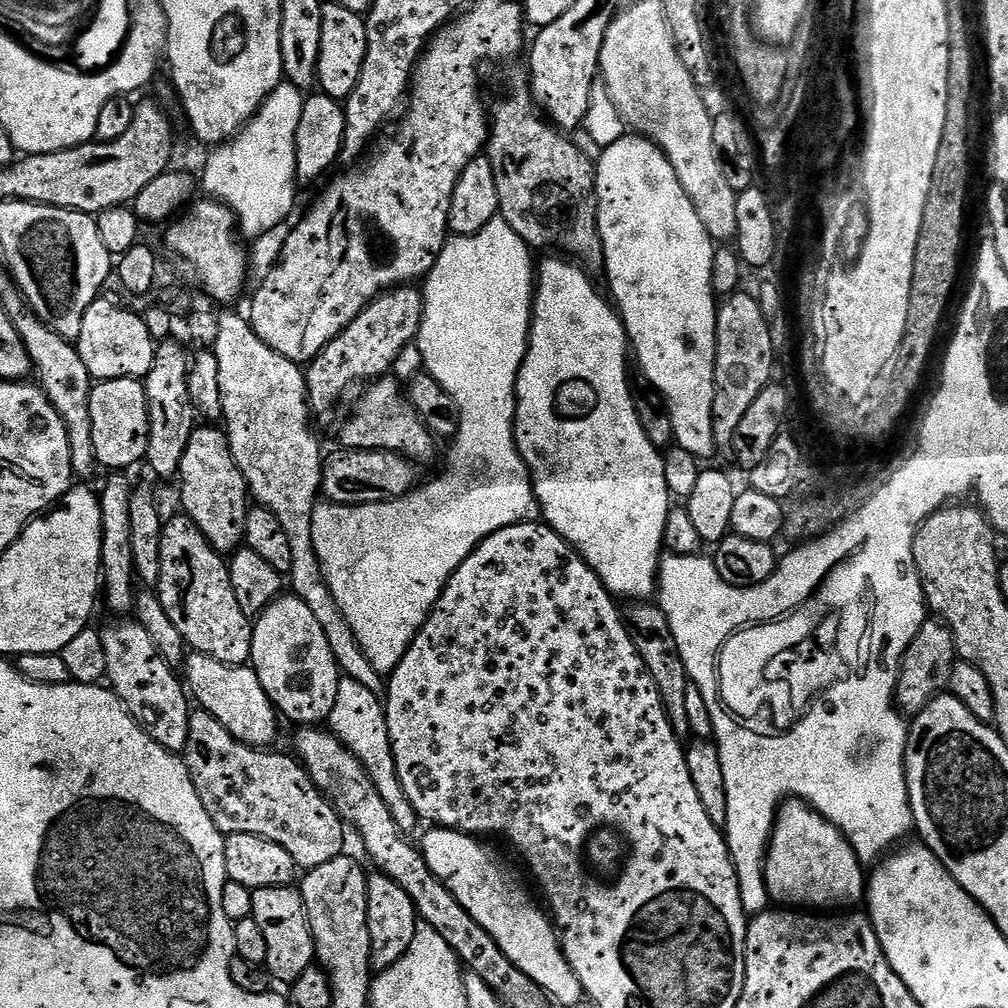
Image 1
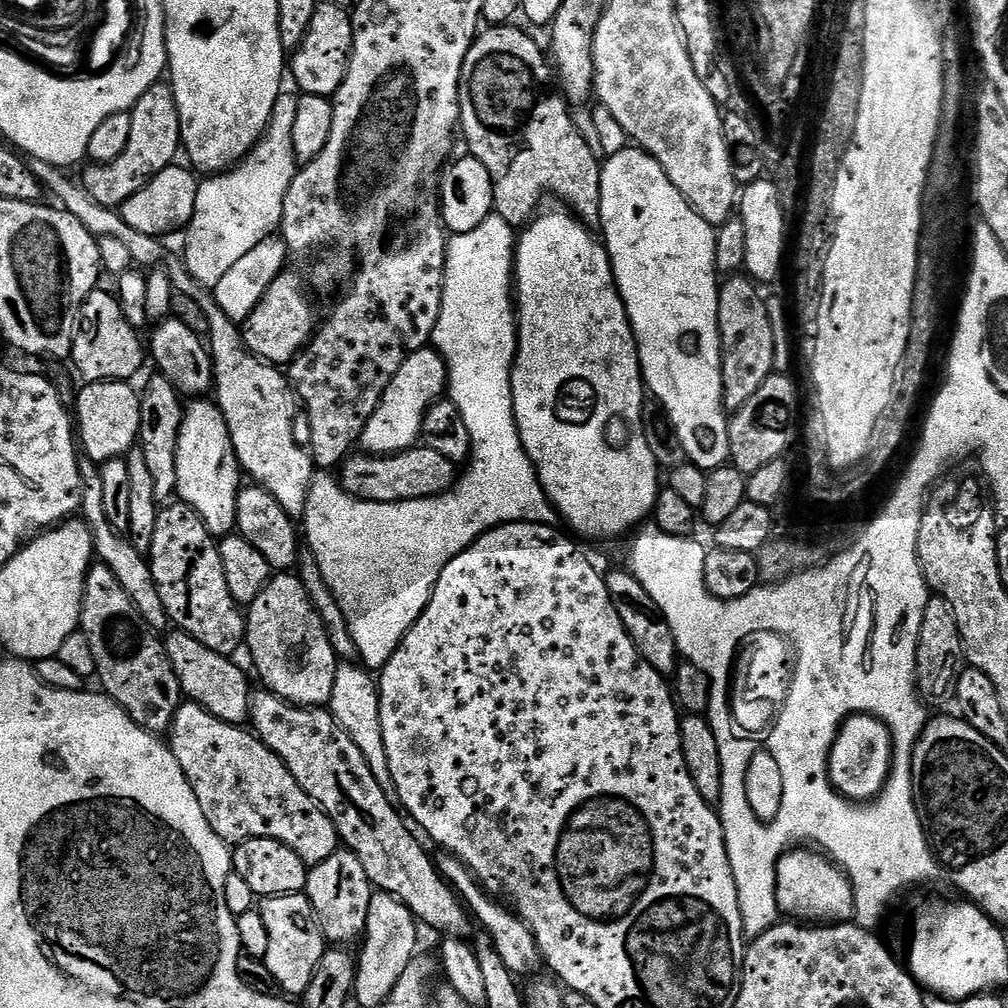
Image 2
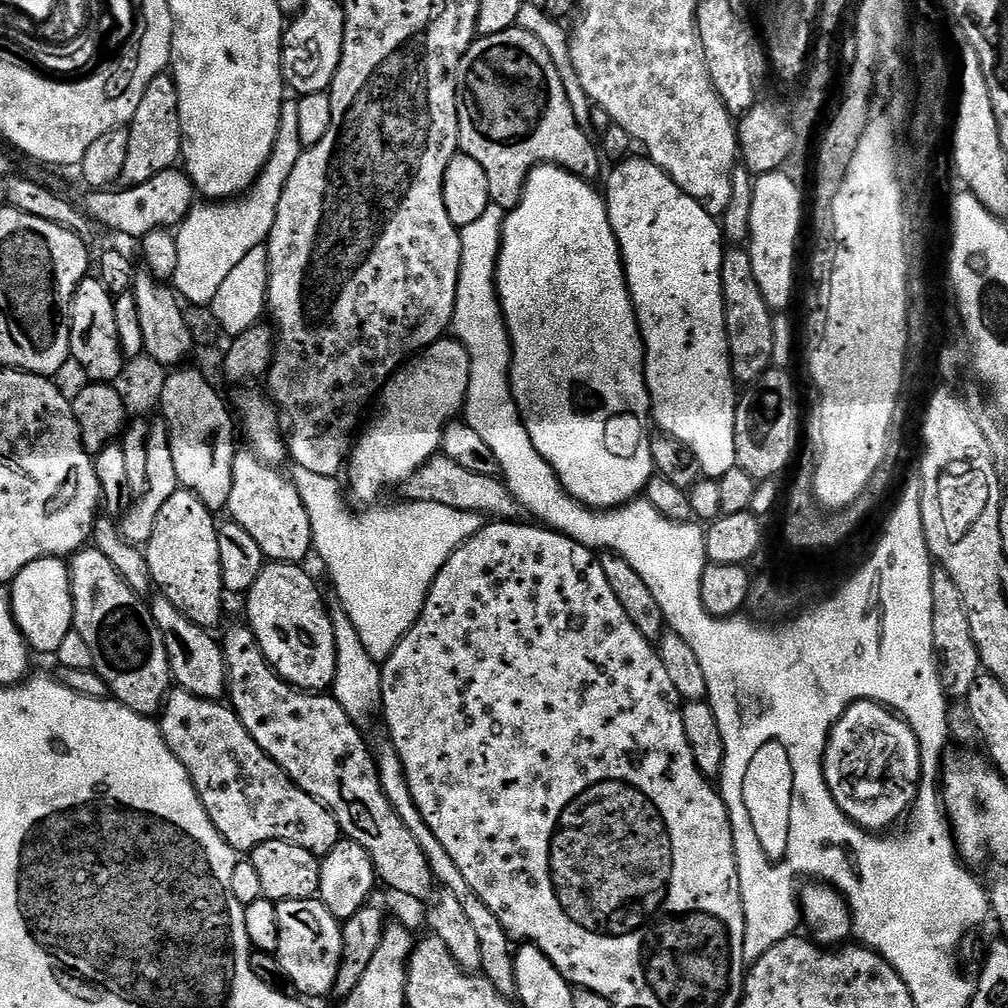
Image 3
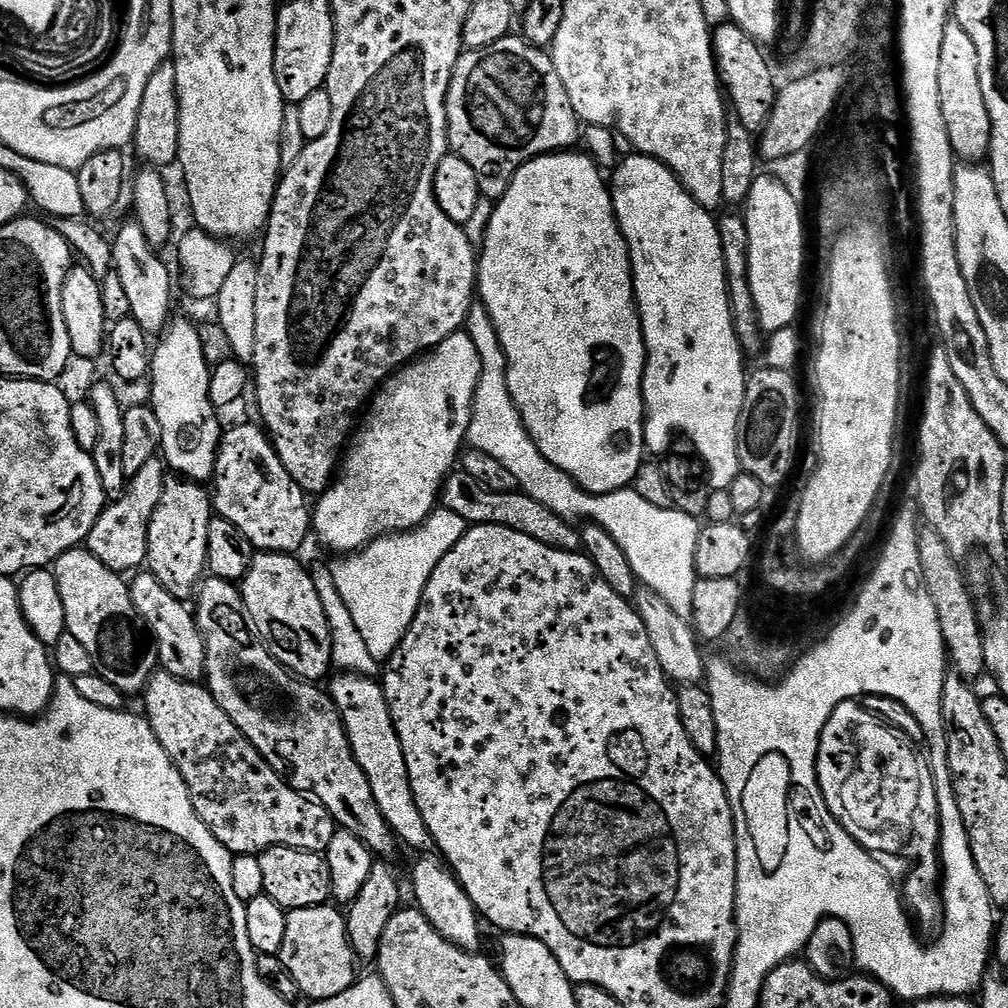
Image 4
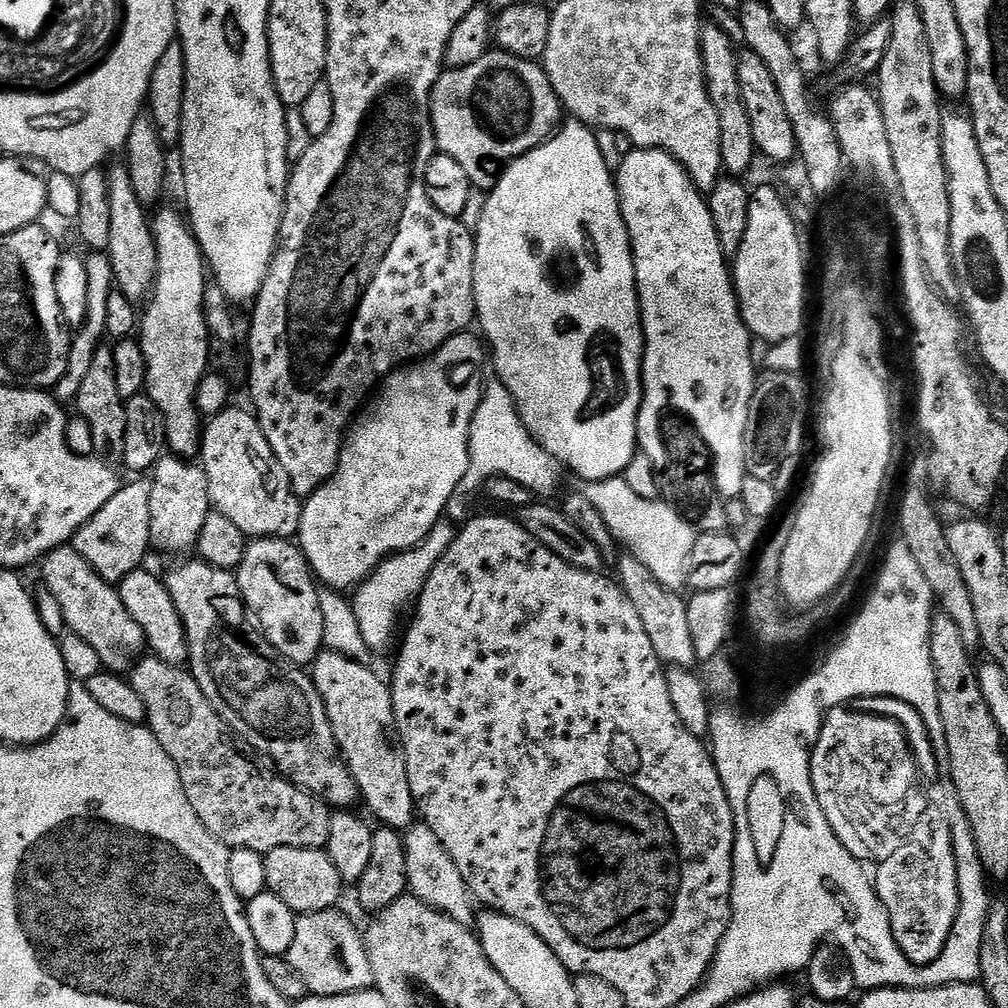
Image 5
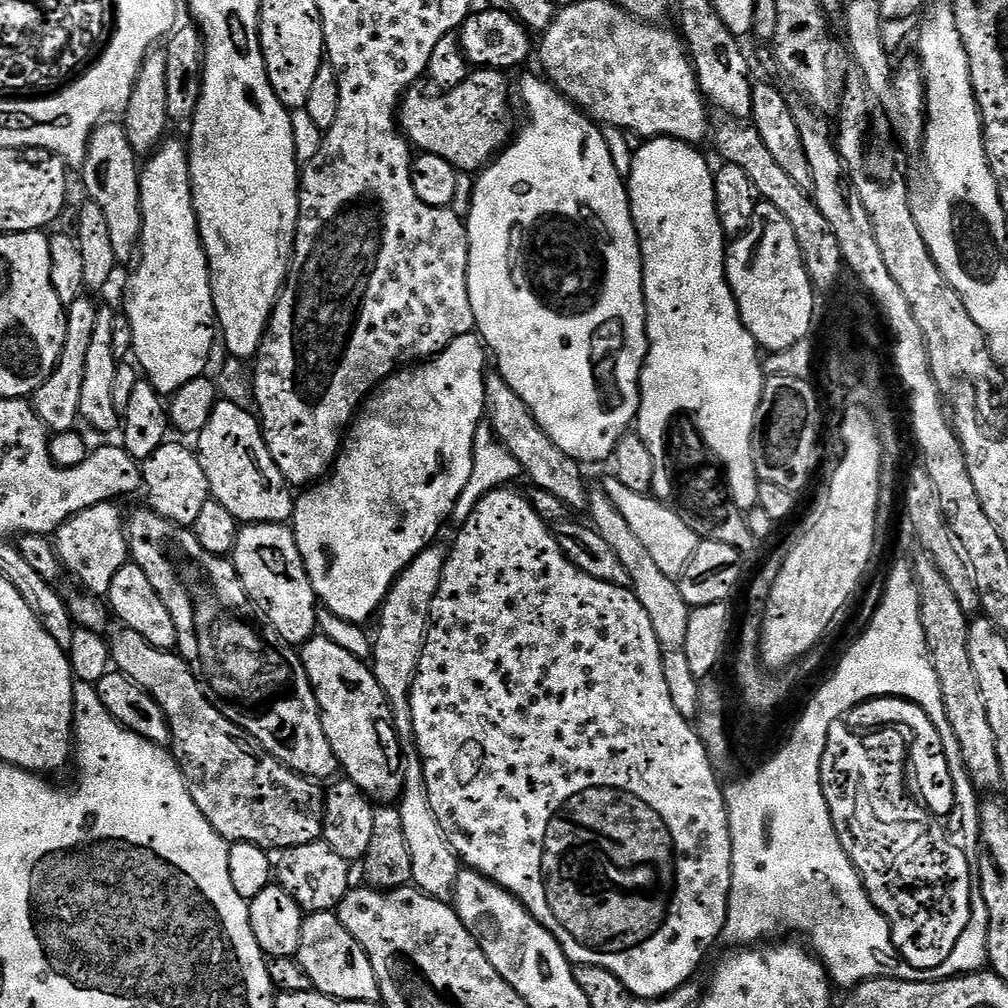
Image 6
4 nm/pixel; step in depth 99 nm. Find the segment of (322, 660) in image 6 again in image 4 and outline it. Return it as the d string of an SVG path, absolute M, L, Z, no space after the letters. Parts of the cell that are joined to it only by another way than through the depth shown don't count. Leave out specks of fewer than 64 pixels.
M340 672L334 676L331 677L330 695L344 723L354 758L358 766L362 766L366 782L370 782L378 810L382 810L382 818L386 818L401 845L409 844L417 848L417 853L427 853L433 847L432 835L422 818L422 810L418 810L418 802L414 802L414 790L410 790L406 754L402 754L402 742L392 721L383 687L373 677L361 676L358 672Z

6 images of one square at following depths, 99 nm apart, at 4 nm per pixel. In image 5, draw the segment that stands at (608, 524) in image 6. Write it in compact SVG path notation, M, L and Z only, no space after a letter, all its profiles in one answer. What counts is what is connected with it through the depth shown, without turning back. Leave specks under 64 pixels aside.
M631 554L621 555L620 576L618 583L624 592L634 602L638 610L638 618L642 618L642 627L650 637L650 646L654 646L654 654L658 654L660 663L673 668L692 668L697 663L694 650L694 638L690 638L690 622L686 618L688 605L685 597L679 591L662 586L654 574L639 558Z

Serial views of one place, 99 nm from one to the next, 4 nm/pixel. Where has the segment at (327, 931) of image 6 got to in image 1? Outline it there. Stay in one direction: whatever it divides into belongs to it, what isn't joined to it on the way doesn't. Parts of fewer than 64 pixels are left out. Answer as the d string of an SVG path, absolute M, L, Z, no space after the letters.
M295 887L255 889L252 893L251 919L258 922L266 938L266 968L273 981L297 980L302 970L313 967L316 951L312 945L304 900Z

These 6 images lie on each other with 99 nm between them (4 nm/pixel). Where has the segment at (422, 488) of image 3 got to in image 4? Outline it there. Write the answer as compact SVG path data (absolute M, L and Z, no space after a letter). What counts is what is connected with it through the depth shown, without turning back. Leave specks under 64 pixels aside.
M456 470L445 480L442 489L442 504L448 511L458 514L464 519L465 525L493 524L494 526L506 526L510 530L518 530L518 534L526 534L526 538L534 538L551 548L557 548L563 552L579 552L580 533L575 523L566 521L554 510L542 506L542 502L534 502L522 491L495 492L486 490L482 482L474 482L470 474L462 470Z

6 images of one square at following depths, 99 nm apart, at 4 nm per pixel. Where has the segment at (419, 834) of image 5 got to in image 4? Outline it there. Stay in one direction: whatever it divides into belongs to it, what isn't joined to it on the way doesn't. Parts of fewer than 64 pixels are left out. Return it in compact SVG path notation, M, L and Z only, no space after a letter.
M424 854L412 868L412 892L416 895L415 907L444 938L467 952L480 952L480 924L482 917L470 902L466 890L456 879L456 873L443 859Z

